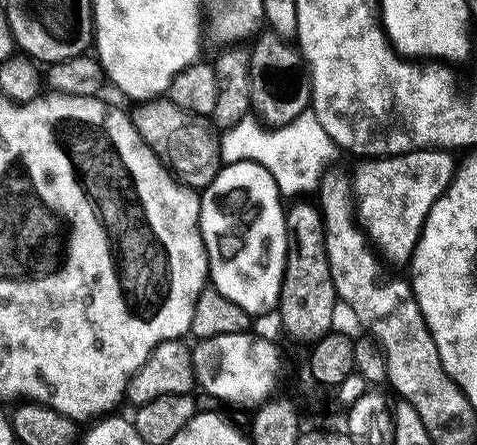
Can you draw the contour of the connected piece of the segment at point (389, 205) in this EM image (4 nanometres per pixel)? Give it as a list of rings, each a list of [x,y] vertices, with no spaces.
[[[427,149],[407,151],[405,155],[370,157],[359,162],[362,164],[354,175],[352,171],[352,199],[356,204],[357,222],[385,262],[387,259],[405,268],[413,259],[414,247],[432,205],[454,178],[456,159],[450,155],[453,154],[446,149]]]

